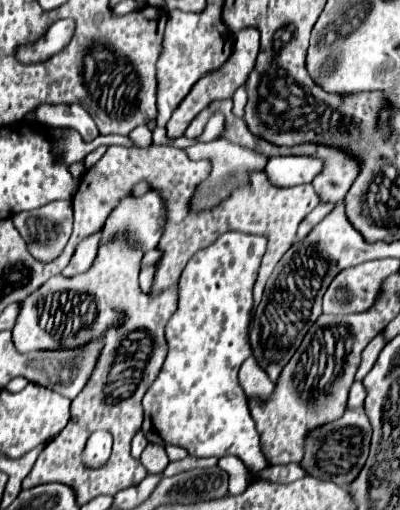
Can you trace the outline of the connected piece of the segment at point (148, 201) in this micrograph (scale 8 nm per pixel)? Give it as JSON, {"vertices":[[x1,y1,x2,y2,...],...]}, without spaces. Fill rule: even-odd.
{"vertices":[[149,191,143,197,123,197,105,221,105,239,117,231,117,227,129,227,133,239,145,247,145,251,159,245,167,221,163,197,159,191]]}

